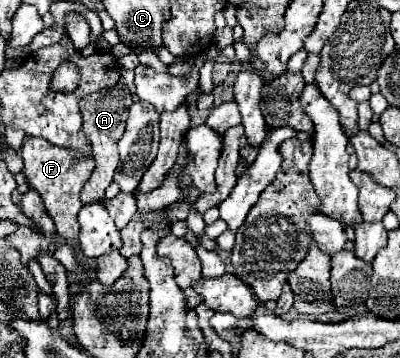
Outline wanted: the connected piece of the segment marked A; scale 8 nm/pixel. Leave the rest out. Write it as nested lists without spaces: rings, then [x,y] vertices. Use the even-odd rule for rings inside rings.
[[[113,87],[113,89],[105,89],[105,91],[97,91],[91,93],[89,97],[81,99],[81,113],[83,113],[83,133],[89,137],[91,145],[93,145],[93,157],[95,157],[95,169],[89,177],[89,181],[85,183],[83,191],[81,191],[81,201],[89,203],[89,201],[99,201],[105,197],[105,189],[113,183],[113,173],[119,165],[119,153],[117,153],[117,141],[123,137],[125,133],[125,121],[129,117],[129,107],[131,107],[131,93],[127,87]]]

